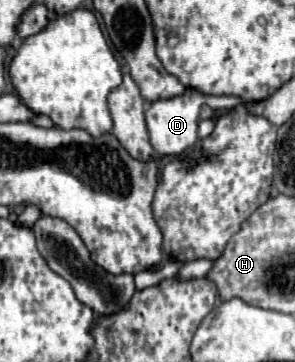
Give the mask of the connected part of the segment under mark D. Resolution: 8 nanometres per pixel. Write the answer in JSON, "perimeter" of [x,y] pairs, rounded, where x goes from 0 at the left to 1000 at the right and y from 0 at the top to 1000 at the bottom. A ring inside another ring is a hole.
{"perimeter":[[[637,249],[597,271],[515,282],[495,304],[495,348],[502,348],[502,370],[508,370],[508,392],[515,392],[522,414],[542,431],[569,431],[569,425],[617,425],[624,414],[651,409],[671,392],[671,331],[678,331],[671,304],[678,304],[678,293],[732,287],[746,276],[780,276],[780,271],[698,265],[698,260],[678,260],[671,249]]]}

